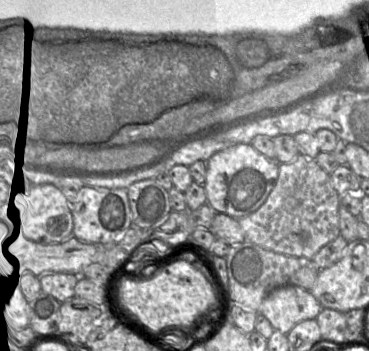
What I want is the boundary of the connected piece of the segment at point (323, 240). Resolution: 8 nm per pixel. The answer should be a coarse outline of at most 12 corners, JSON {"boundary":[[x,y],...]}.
{"boundary":[[299,155],[236,219],[245,241],[312,258],[340,235],[330,174]]}

